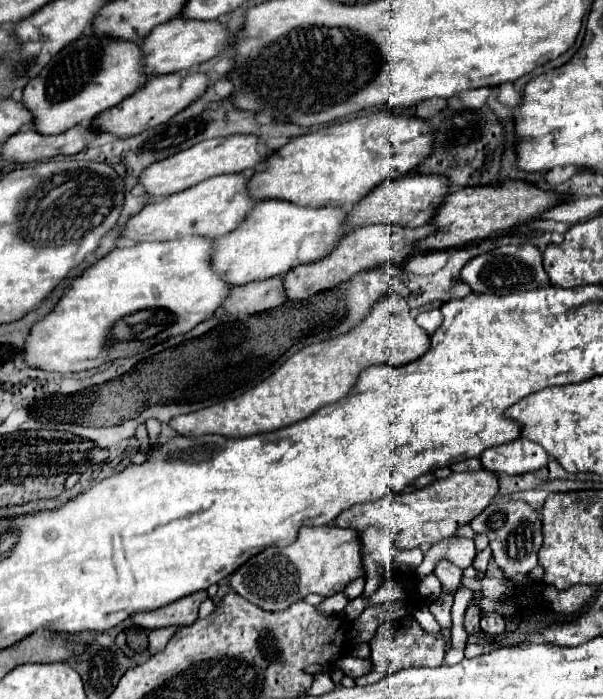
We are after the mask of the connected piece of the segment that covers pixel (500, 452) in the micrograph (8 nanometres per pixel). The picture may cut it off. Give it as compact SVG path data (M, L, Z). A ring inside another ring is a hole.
M516 438L508 444L500 444L494 448L486 448L482 452L482 466L486 470L498 472L498 474L522 474L522 472L534 472L546 466L550 460L548 452L540 448L540 444L528 440L528 438Z

